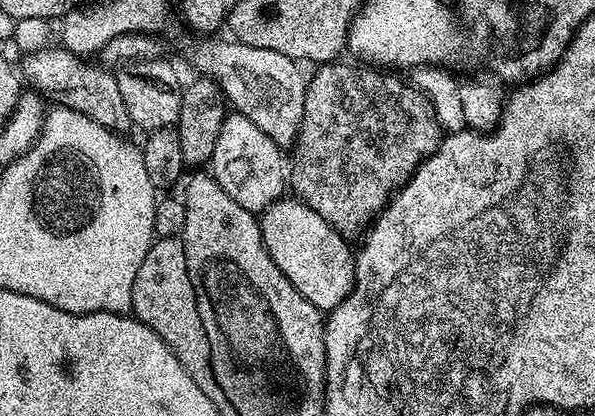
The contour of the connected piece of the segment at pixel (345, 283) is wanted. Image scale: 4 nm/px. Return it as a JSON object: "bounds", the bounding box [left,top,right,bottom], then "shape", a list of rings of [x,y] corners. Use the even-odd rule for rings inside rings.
{"bounds":[260,197,355,313],"shape":[[[282,197],[274,201],[266,211],[260,212],[261,236],[267,253],[279,265],[283,277],[311,301],[322,313],[337,308],[351,293],[355,277],[355,251],[349,248],[346,236],[336,233],[321,235],[317,231],[330,230],[327,221],[296,197]]]}

